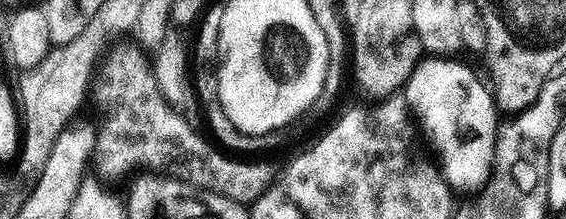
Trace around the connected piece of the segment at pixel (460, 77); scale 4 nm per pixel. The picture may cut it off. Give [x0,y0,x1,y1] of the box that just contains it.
[403,56,499,191]

